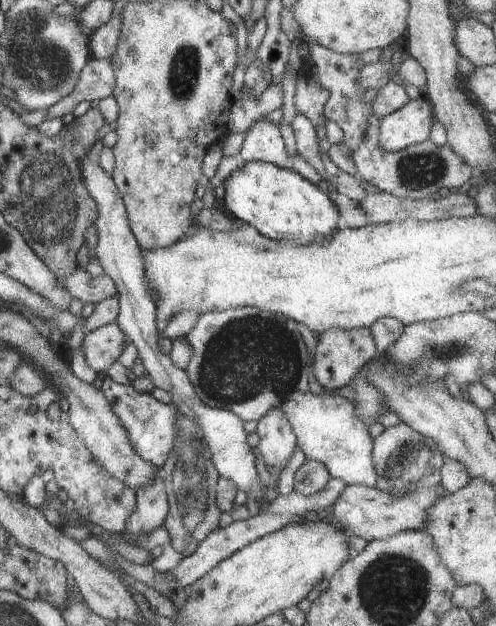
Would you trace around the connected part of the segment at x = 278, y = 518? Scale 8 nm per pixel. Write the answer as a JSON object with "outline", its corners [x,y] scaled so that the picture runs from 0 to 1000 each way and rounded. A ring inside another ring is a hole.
{"outline":[[[667,764],[661,775],[647,786],[627,792],[611,792],[595,784],[573,792],[560,791],[532,816],[522,818],[520,824],[512,824],[512,827],[502,826],[498,831],[472,832],[452,843],[429,843],[419,856],[411,859],[405,875],[395,879],[391,887],[369,893],[335,915],[345,917],[355,925],[355,930],[363,931],[367,939],[379,939],[399,923],[407,923],[411,917],[417,917],[435,901],[456,895],[472,882],[480,882],[480,879],[494,875],[500,869],[508,869],[508,866],[524,863],[532,856],[552,851],[565,843],[573,843],[577,837],[609,832],[617,827],[621,818],[643,819],[649,815],[663,816],[673,802],[681,799],[681,792],[688,792],[690,786],[694,786],[694,780],[698,780],[698,773],[685,764]]]}

